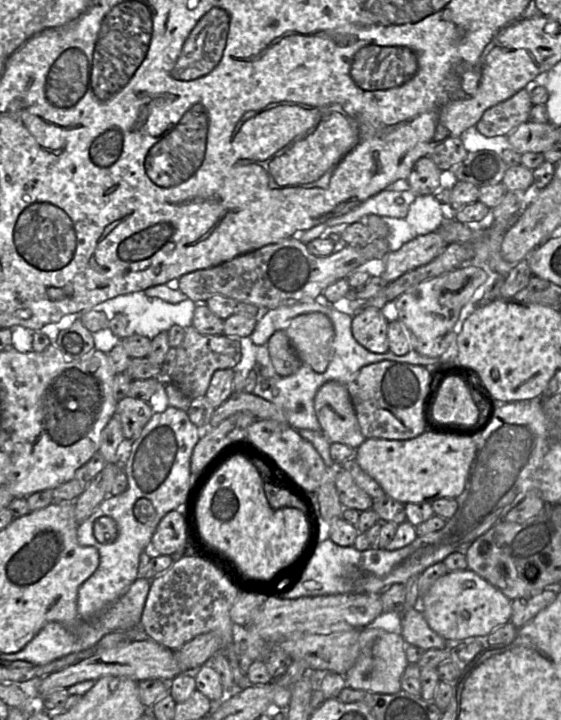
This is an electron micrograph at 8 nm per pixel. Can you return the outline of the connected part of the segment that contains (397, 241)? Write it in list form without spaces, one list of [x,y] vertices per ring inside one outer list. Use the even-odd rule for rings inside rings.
[[[435,195],[417,196],[405,218],[382,217],[389,228],[385,238],[389,251],[396,251],[412,239],[432,233],[445,221],[455,219],[450,204],[441,204]]]

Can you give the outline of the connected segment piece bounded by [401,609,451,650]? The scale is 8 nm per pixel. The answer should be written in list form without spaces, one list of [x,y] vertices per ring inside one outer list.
[[[411,609],[402,614],[401,636],[407,645],[424,650],[450,648],[450,642],[434,632],[420,609]]]

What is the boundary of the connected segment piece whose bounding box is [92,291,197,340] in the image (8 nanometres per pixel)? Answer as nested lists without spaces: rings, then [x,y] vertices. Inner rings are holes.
[[[140,291],[119,295],[94,306],[92,310],[103,311],[107,315],[109,321],[118,313],[124,314],[128,320],[126,337],[138,334],[152,340],[159,333],[168,331],[168,329],[174,325],[179,325],[183,328],[192,326],[196,305],[197,304],[191,299],[172,304],[165,302],[160,298],[148,297],[144,291]]]

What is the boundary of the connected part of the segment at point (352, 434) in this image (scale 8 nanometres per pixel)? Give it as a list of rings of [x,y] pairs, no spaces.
[[[337,381],[324,383],[314,397],[314,410],[321,425],[321,431],[331,443],[338,442],[357,449],[365,441],[347,385]]]

